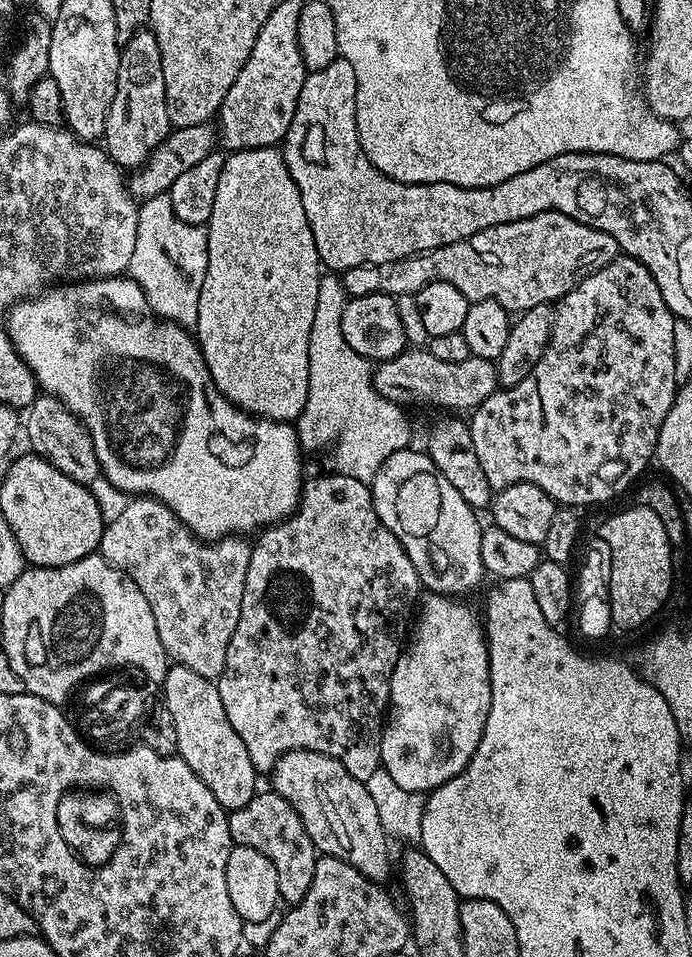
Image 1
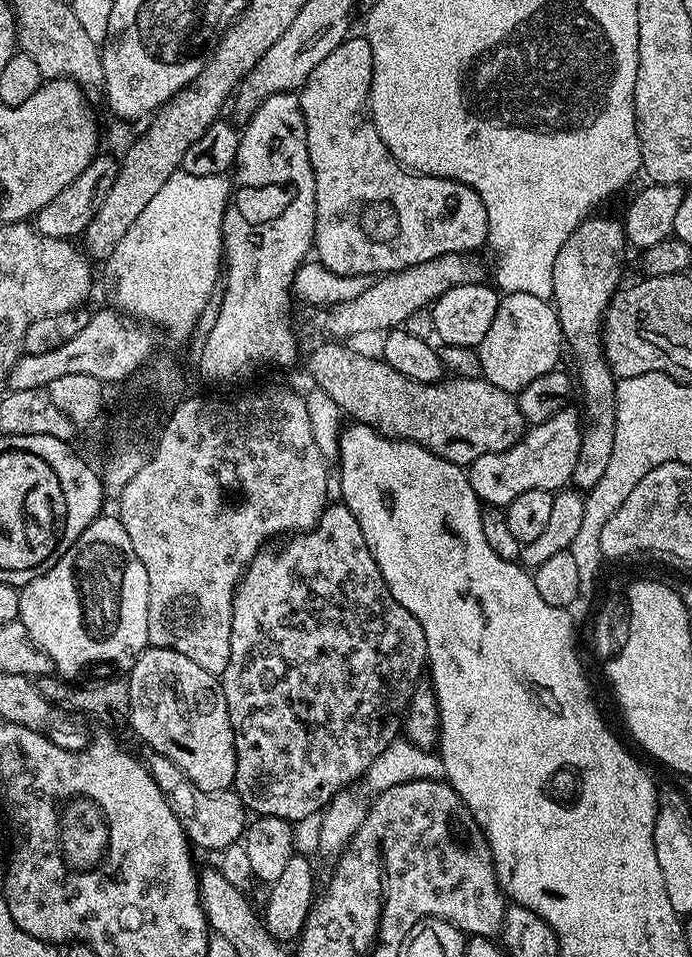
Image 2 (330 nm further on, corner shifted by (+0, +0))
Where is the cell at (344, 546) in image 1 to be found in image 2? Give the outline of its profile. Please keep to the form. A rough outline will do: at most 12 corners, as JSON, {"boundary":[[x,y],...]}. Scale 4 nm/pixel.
{"boundary":[[343,502],[232,596],[249,813],[323,813],[428,651]]}

